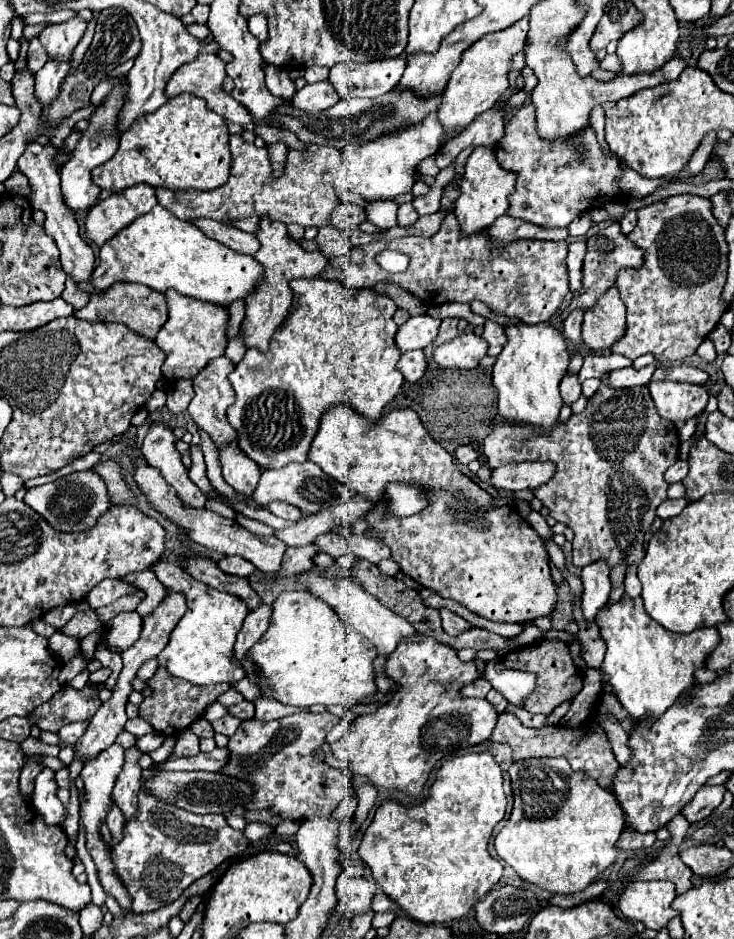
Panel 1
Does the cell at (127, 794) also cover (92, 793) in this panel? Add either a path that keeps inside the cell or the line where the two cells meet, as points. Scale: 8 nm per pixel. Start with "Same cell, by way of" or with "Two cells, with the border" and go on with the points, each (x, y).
Two cells, with the border (114, 803), (113, 790), (115, 787), (117, 776), (119, 775), (119, 772), (121, 772), (123, 764), (125, 763), (126, 750)

